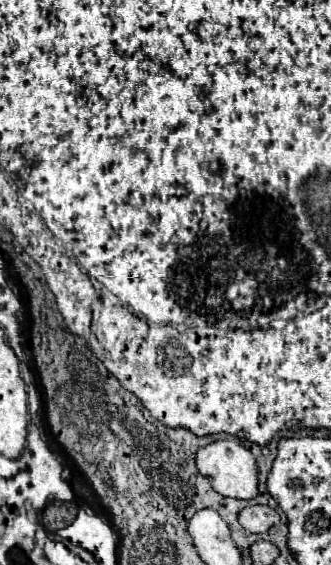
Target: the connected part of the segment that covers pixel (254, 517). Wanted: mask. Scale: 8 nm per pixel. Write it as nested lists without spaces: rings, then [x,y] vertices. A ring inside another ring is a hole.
[[[248,506],[240,512],[238,520],[248,532],[254,532],[254,534],[264,534],[272,526],[280,524],[278,512],[272,510],[270,506]]]

